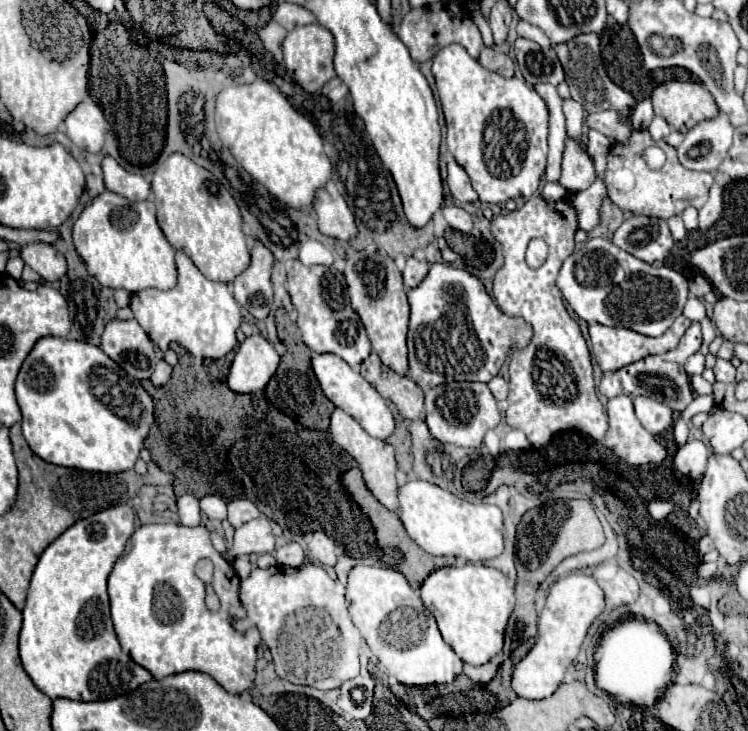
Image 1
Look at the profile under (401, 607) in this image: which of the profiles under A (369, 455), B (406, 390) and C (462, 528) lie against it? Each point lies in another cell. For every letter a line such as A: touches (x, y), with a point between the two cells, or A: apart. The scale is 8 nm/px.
A: apart
B: apart
C: apart

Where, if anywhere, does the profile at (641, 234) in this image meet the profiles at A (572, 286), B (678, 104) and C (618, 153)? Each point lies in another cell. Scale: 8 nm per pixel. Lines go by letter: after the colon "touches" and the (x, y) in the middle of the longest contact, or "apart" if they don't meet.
A: touches (634, 255)
B: apart
C: touches (648, 217)

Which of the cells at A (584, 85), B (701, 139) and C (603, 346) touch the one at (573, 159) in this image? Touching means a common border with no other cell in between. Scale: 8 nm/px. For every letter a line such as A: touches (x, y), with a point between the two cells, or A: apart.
A: apart
B: apart
C: apart

